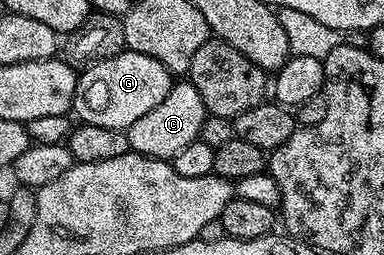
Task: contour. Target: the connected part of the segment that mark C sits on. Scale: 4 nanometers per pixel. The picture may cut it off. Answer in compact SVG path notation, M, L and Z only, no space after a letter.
M178 80L171 85L168 96L152 108L145 116L140 116L136 124L127 128L128 144L131 151L149 158L172 160L176 152L188 148L188 144L199 141L202 136L202 125L207 117L204 100L200 100L200 92L189 80Z

